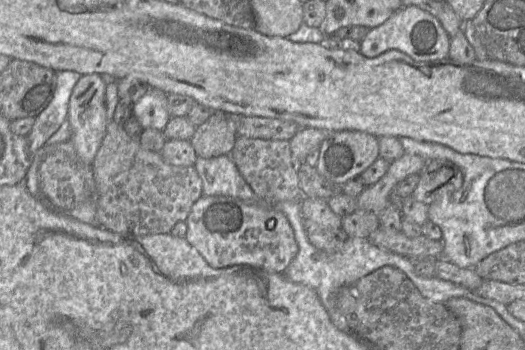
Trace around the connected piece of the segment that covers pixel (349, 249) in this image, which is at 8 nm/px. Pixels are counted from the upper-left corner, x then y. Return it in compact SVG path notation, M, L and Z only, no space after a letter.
M301 201L277 202L270 206L286 215L293 228L295 240L298 245L297 255L282 273L292 282L313 288L325 308L328 308L330 301L334 300L337 291L341 287L353 284L360 278L383 266L395 267L404 272L407 277L411 277L410 268L414 268L414 261L391 251L381 249L372 244L367 238L348 238L335 253L327 253L315 248L309 242L306 229L303 225Z

